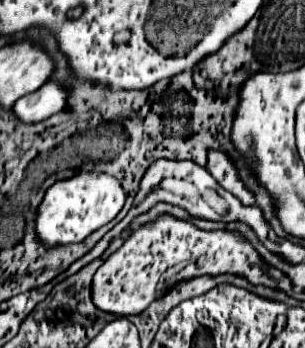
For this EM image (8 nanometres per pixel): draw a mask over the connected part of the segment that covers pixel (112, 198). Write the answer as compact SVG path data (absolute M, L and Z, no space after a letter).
M81 171L79 175L65 181L57 181L53 187L49 187L37 215L37 233L49 247L81 243L87 235L113 221L123 209L123 205L125 191L115 177Z

